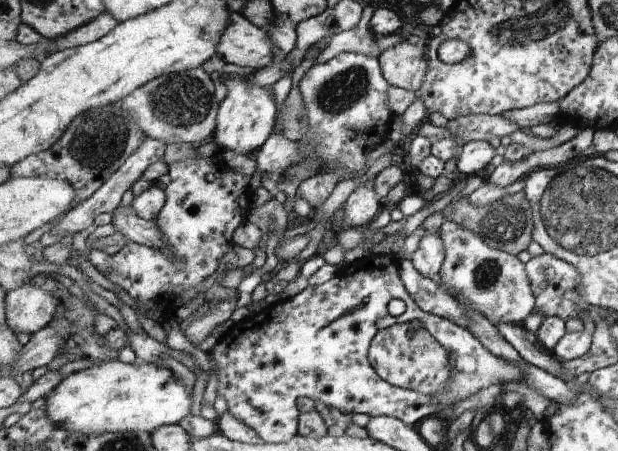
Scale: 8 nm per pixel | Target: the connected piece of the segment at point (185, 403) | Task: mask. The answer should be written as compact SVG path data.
M113 359L99 365L76 371L65 377L46 398L46 413L57 428L63 428L72 433L86 435L102 435L127 431L153 432L163 425L181 422L187 414L191 414L191 392L185 384L175 378L170 369L158 367L153 363L137 360L133 364L126 364Z

